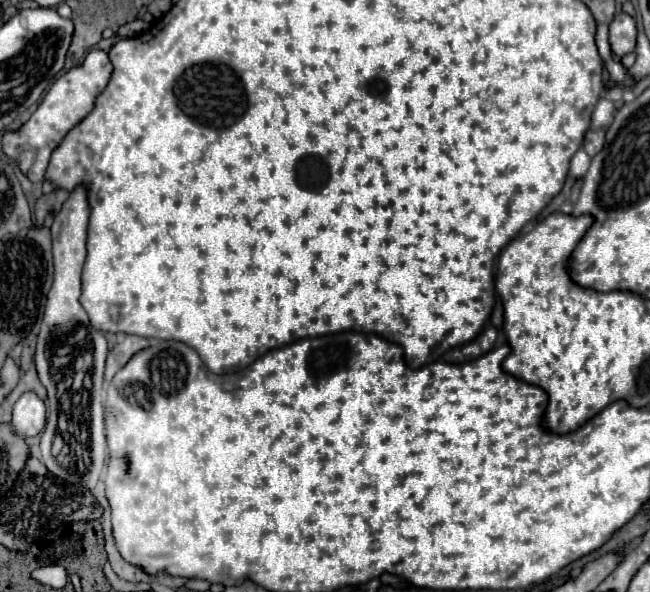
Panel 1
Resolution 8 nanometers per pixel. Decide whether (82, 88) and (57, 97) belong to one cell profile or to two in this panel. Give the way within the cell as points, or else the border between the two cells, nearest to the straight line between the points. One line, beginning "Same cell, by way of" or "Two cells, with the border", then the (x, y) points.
Same cell, by way of (71, 98)

